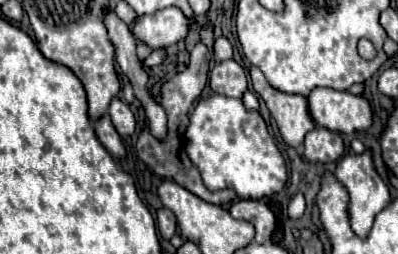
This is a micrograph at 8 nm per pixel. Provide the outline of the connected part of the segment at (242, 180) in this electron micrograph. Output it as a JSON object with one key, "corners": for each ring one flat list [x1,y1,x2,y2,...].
{"corners":[[211,95,201,99,189,115,185,129,187,157,197,165,207,189,233,189,241,199,263,199,281,191,287,183,287,167,271,139,263,117,245,109,241,99]]}

